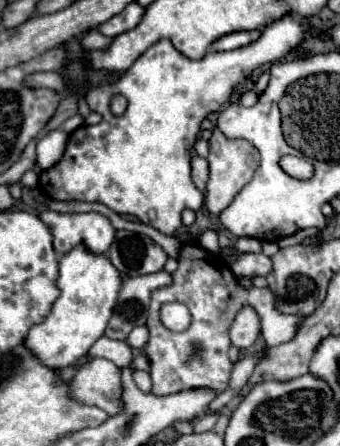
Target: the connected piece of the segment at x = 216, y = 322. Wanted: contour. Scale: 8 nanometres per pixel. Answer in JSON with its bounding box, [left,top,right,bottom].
[144,243,300,395]

